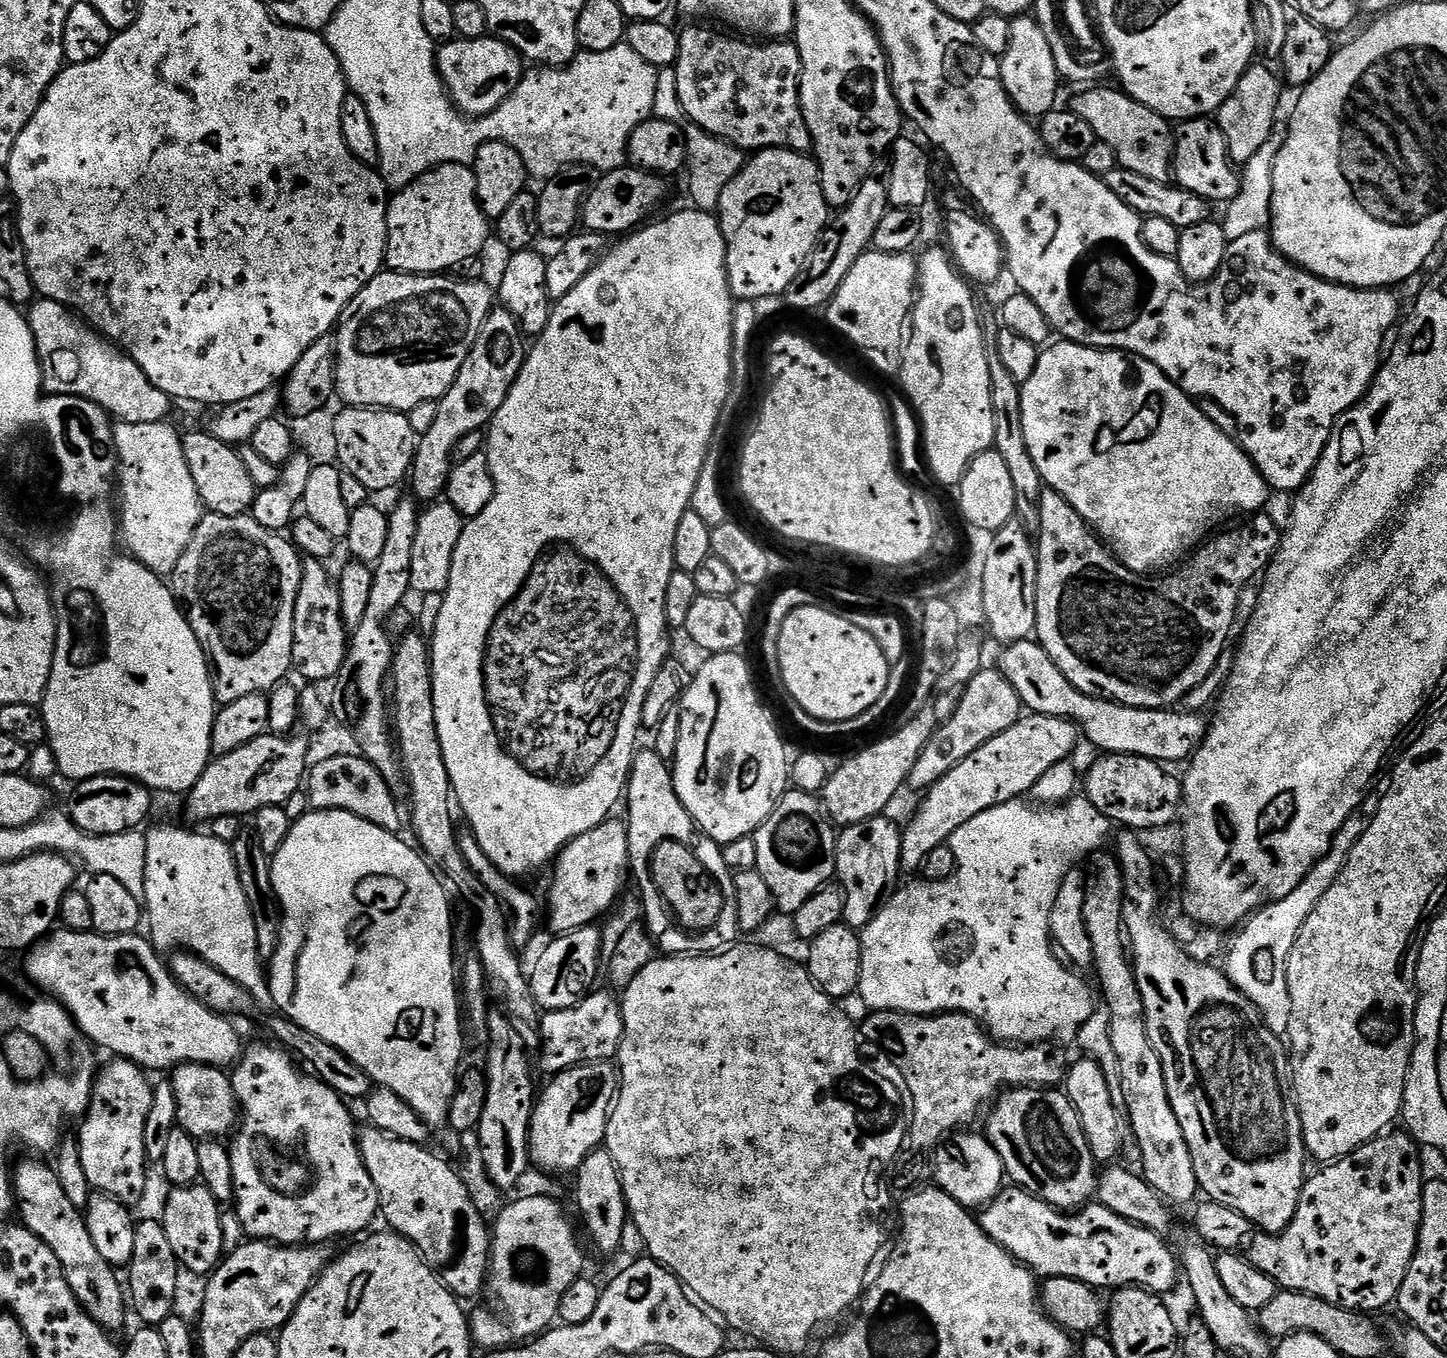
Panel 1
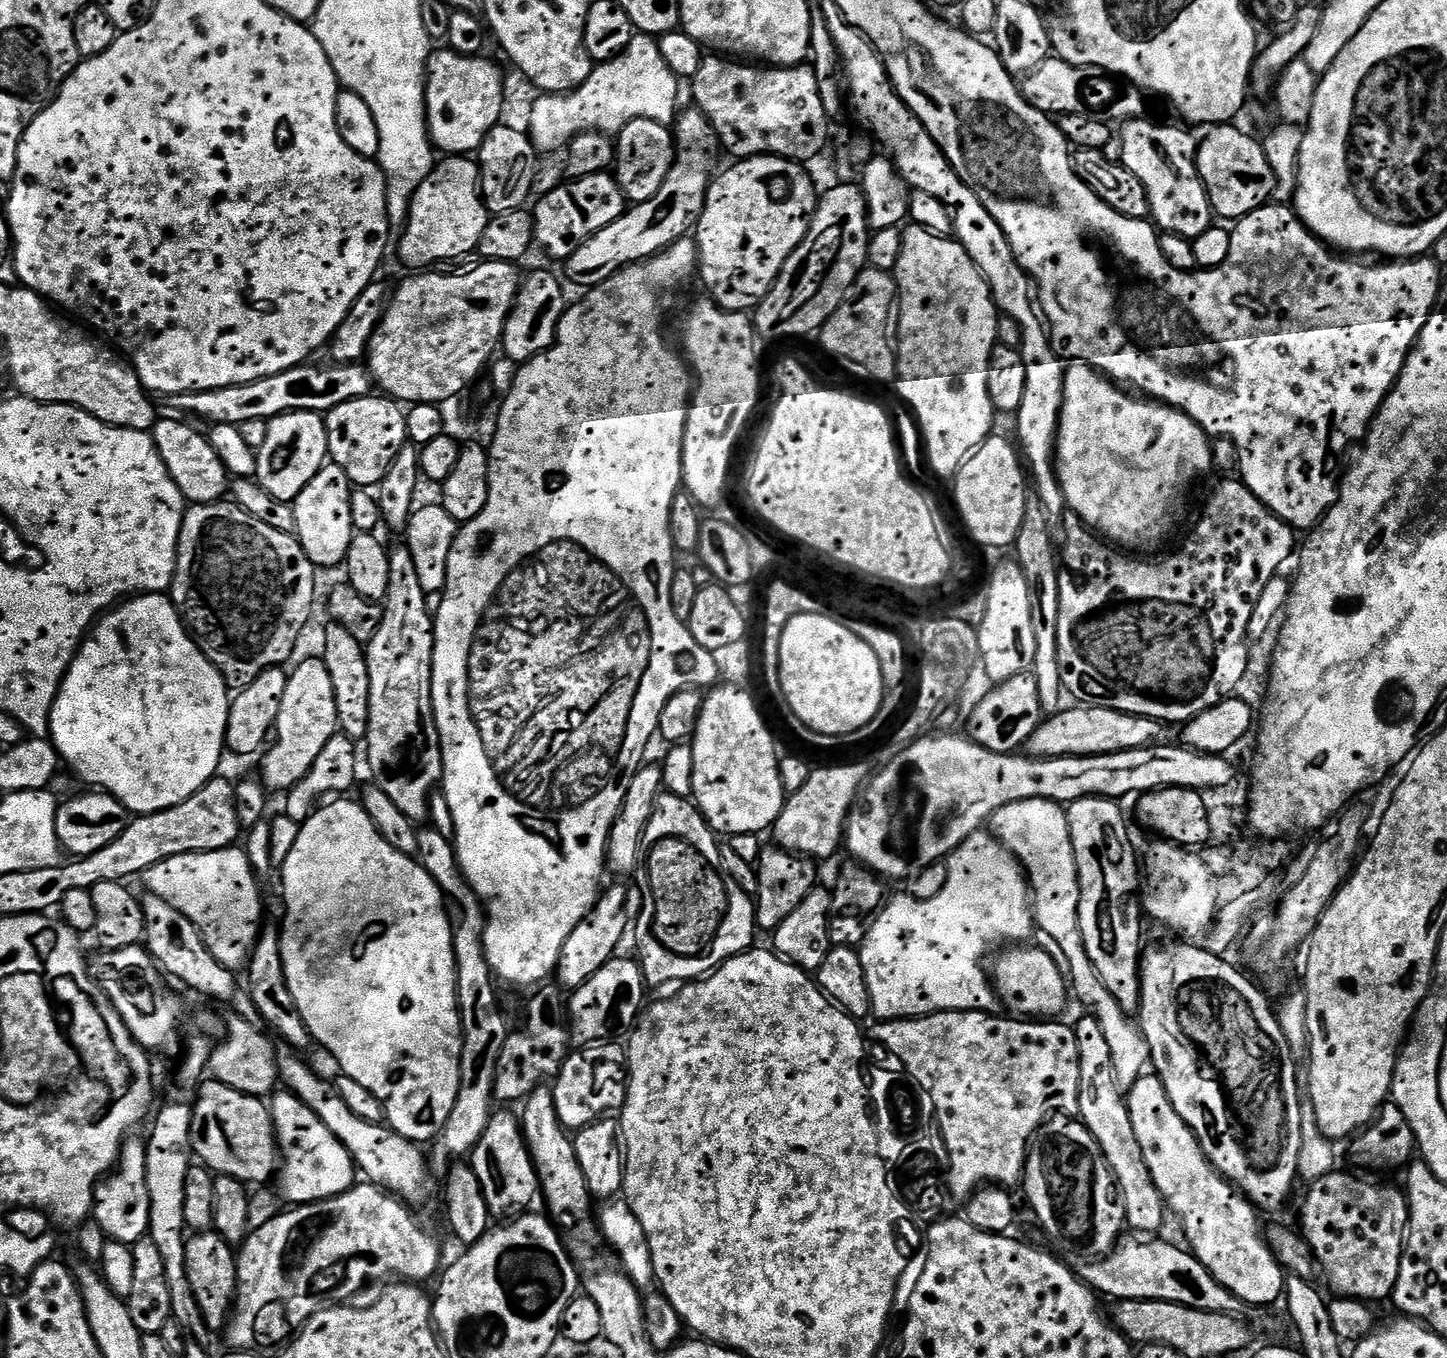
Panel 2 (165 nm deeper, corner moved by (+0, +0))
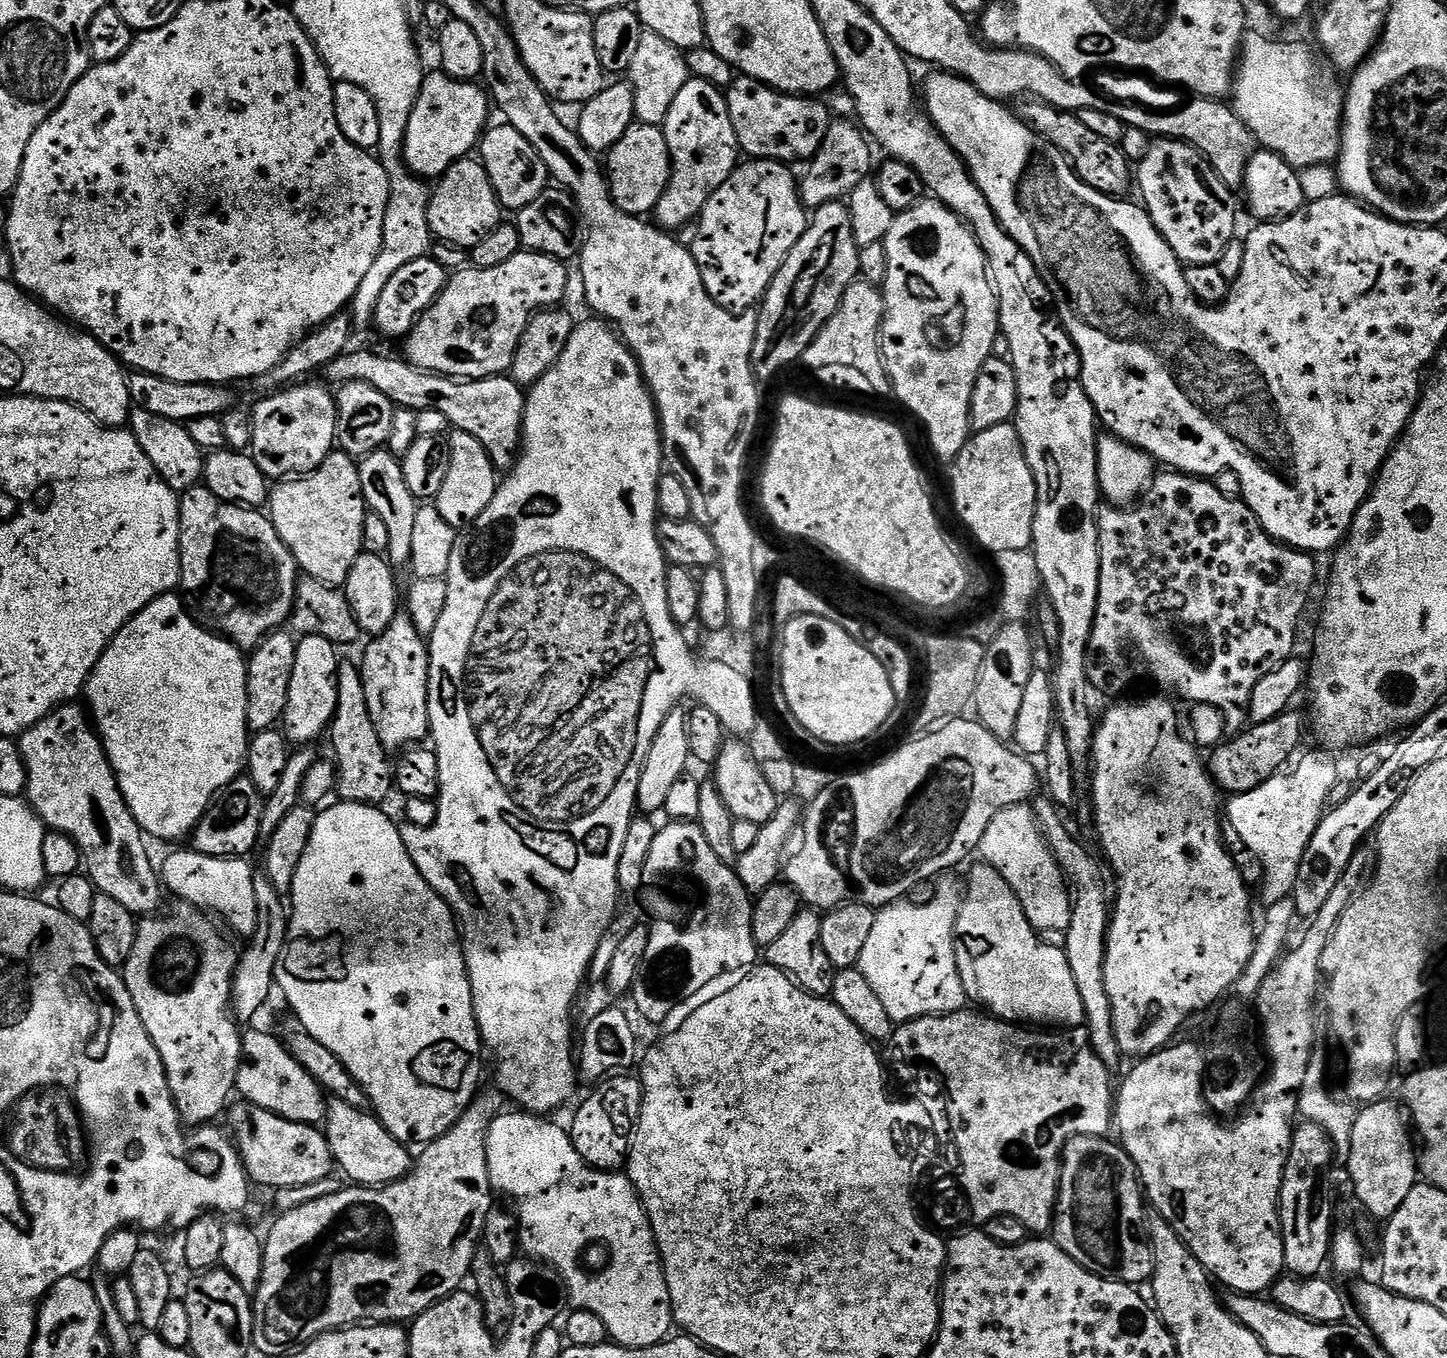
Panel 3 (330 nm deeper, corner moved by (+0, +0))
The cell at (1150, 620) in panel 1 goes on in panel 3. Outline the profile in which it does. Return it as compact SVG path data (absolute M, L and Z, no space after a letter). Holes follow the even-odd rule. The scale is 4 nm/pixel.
M1164 470L1164 473L1153 475L1151 484L1140 499L1131 506L1104 506L1096 513L1098 528L1098 558L1100 559L1100 577L1098 578L1098 610L1094 618L1094 630L1088 643L1088 676L1092 680L1093 689L1113 688L1120 692L1128 675L1132 672L1132 652L1137 652L1144 659L1144 668L1150 679L1162 686L1168 692L1177 692L1189 705L1205 704L1214 706L1218 711L1231 713L1232 700L1236 703L1236 720L1229 721L1226 726L1229 735L1239 735L1244 725L1249 723L1248 703L1254 694L1254 686L1266 678L1280 664L1290 659L1290 654L1296 648L1296 627L1304 616L1304 607L1308 604L1308 595L1316 584L1316 564L1307 552L1297 552L1296 549L1281 544L1268 535L1258 522L1255 514L1249 510L1243 499L1226 498L1215 488L1213 481L1198 476L1186 476L1175 470Z

